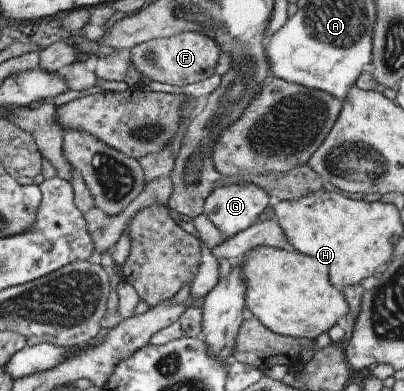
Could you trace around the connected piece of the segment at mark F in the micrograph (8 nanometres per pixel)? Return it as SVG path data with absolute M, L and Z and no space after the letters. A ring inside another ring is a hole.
M198 30L186 31L171 37L152 39L130 49L131 62L137 72L151 81L172 86L188 86L213 76L220 58L221 48L216 40Z

